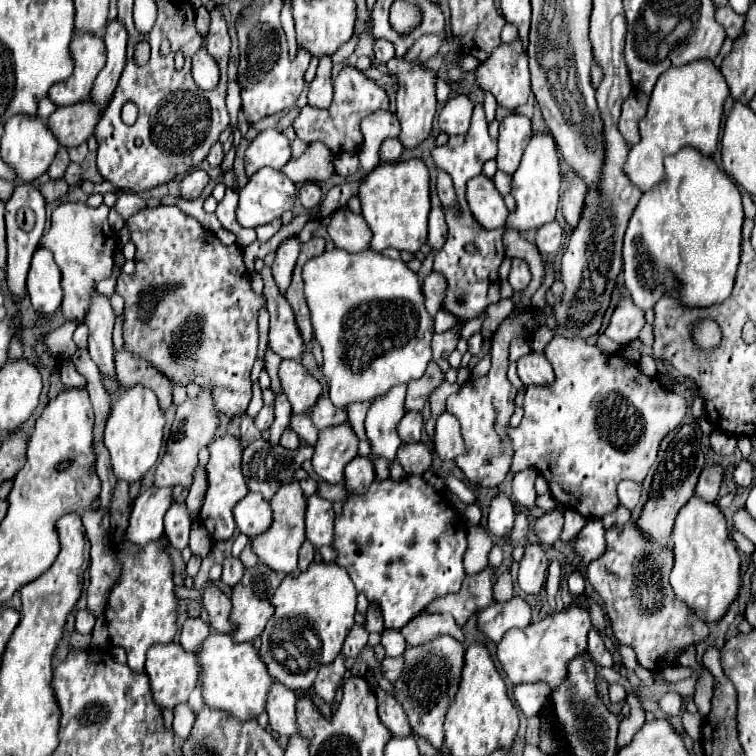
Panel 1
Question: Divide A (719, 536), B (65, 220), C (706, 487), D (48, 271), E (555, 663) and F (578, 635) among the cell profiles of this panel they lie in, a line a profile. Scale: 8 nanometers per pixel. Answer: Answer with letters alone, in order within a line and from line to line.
A
B
C
D
E F

